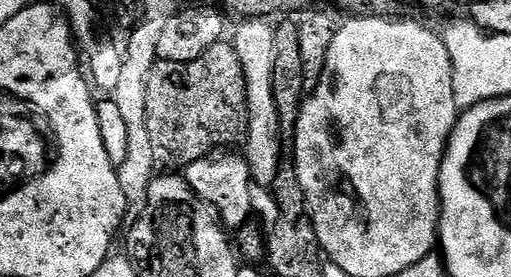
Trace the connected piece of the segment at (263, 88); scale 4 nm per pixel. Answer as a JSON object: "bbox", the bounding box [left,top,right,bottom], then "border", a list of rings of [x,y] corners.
{"bbox":[234,19,285,189],"border":[[[267,19],[245,20],[239,25],[234,47],[246,74],[246,98],[248,99],[248,134],[242,152],[257,185],[271,189],[280,173],[280,151],[285,137],[280,130],[278,98],[275,97],[274,60],[276,54],[276,28]]]}

